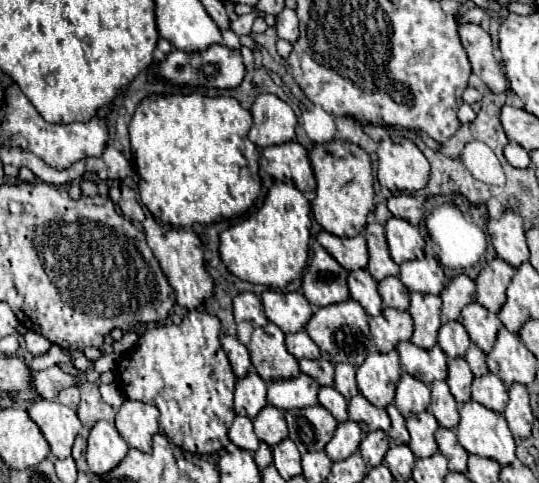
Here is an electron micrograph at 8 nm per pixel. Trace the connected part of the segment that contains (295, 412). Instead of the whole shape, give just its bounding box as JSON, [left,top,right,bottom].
[285,406,339,454]

